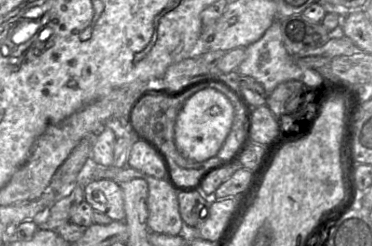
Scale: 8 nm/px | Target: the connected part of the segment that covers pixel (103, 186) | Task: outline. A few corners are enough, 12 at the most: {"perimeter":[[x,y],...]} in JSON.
{"perimeter":[[98,179],[84,185],[95,211],[124,221],[120,183]]}

